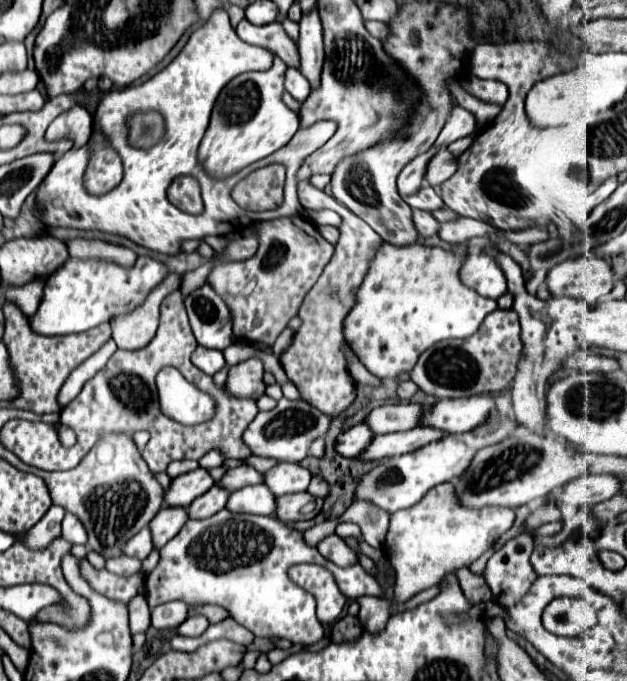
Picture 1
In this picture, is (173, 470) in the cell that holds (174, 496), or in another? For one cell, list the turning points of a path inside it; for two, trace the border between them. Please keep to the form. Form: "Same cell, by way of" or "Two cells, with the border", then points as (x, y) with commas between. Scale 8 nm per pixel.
Two cells, with the border (171, 479), (174, 479), (174, 477), (179, 477), (180, 475), (185, 475), (190, 471), (195, 471), (199, 466)

